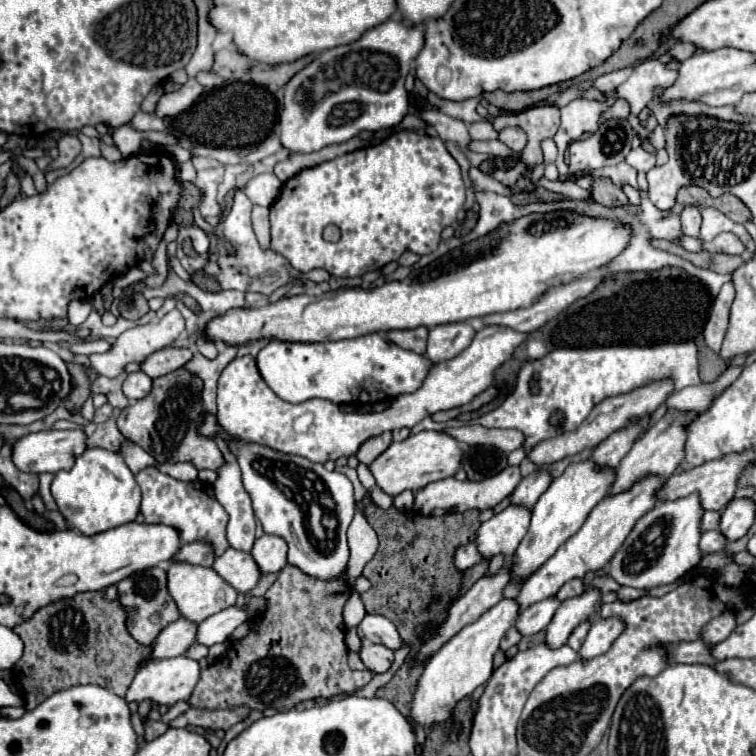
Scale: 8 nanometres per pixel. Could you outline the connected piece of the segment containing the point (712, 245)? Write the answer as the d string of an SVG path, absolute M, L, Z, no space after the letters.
M731 232L719 234L713 242L705 242L703 246L707 252L725 252L725 254L743 254L745 252L745 244Z

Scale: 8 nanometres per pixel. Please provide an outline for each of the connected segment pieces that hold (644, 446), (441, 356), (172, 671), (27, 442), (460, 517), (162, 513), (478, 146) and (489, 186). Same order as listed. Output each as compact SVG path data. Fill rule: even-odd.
M669 408L665 412L665 416L657 424L653 424L645 432L645 436L641 436L635 442L631 452L621 460L621 464L617 466L617 480L611 488L611 494L613 494L613 490L625 490L625 486L629 486L629 482L633 482L633 478L641 478L641 474L649 474L649 470L657 470L657 474L673 474L677 470L677 466L681 464L681 460L685 458L687 430L695 416L697 416L697 412L691 412L691 410Z
M469 322L433 326L429 330L427 358L431 358L435 364L443 360L451 360L469 346L473 336L475 336L475 328Z
M175 656L175 658L161 658L161 660L149 660L135 676L133 684L129 686L127 692L127 702L143 702L143 700L151 700L155 704L163 704L163 706L173 706L179 700L187 700L195 688L195 684L199 682L199 672L201 666L197 660L183 656Z
M45 430L27 434L13 446L13 462L23 472L71 470L77 456L87 450L83 430Z
M367 506L365 518L373 526L379 536L379 550L371 562L367 562L363 576L371 580L373 588L363 594L363 604L367 614L379 614L389 618L405 642L411 644L411 652L405 664L397 670L393 680L377 690L375 696L385 698L401 710L401 714L411 716L411 702L417 688L417 680L421 678L427 660L417 662L415 656L421 644L429 638L431 630L423 630L421 640L415 636L415 628L419 626L439 626L447 620L449 606L459 598L463 572L455 568L453 558L455 550L463 544L475 542L477 530L481 526L479 512L449 512L445 516L421 516L415 512L401 512L397 508L389 508L387 512L379 506Z
M149 466L143 468L135 474L137 484L141 486L143 500L141 500L141 514L145 516L145 522L149 524L169 524L181 532L183 542L193 542L197 538L209 538L213 542L217 556L227 550L227 538L225 538L225 528L229 522L229 514L225 508L217 502L213 494L213 486L209 482L193 480L193 482L183 482L175 480L157 468Z
M499 138L495 140L485 140L485 142L471 142L471 148L477 150L477 152L485 152L485 154L491 154L491 156L497 156L497 158L511 158L515 156L515 160L521 158L521 152L513 152L511 148L507 148Z
M471 168L471 180L475 184L475 188L479 190L493 190L493 192L499 192L499 194L511 194L511 190L507 186L503 186L501 182L497 182L495 178L483 174L479 168Z

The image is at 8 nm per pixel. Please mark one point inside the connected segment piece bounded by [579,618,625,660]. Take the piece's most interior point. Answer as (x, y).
(603, 632)

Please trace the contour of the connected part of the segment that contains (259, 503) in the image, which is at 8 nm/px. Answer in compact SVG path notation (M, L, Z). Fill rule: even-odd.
M211 414L205 416L199 432L209 434L211 438L215 438L217 432L223 436L227 448L239 460L245 490L253 500L253 512L263 524L263 530L289 542L289 564L307 570L307 574L313 574L315 578L337 578L337 574L347 568L349 546L345 532L355 514L355 498L353 486L345 474L337 470L329 472L323 468L323 464L313 464L301 456L281 454L269 450L267 446L229 440L225 430L217 426L215 416Z

